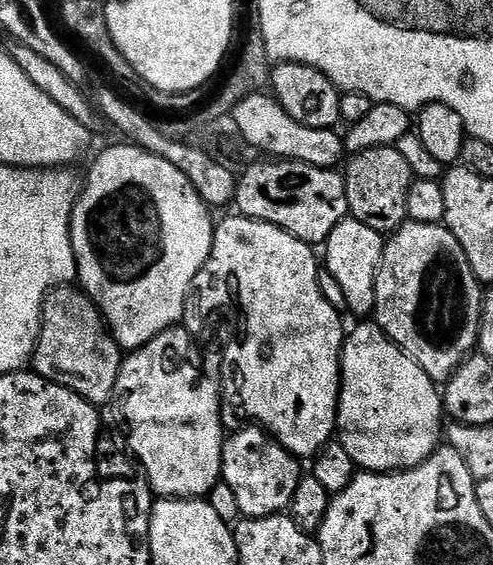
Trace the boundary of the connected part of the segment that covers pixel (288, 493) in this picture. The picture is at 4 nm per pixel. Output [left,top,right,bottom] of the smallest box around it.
[221,428,303,520]

